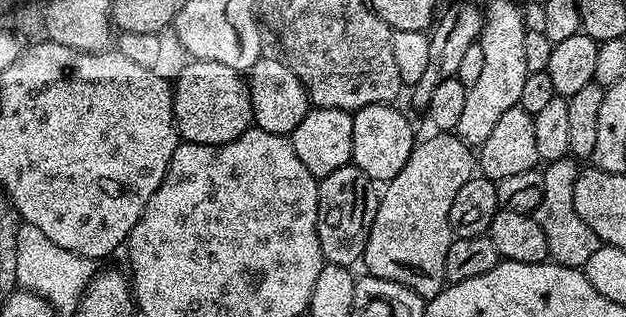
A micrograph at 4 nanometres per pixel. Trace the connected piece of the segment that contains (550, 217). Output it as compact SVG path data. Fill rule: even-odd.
M573 159L549 161L541 169L544 178L544 198L540 198L540 206L532 214L537 220L540 230L544 230L544 238L548 238L549 259L565 268L585 269L588 258L596 254L600 246L598 235L576 214L574 187L580 171L579 165Z

